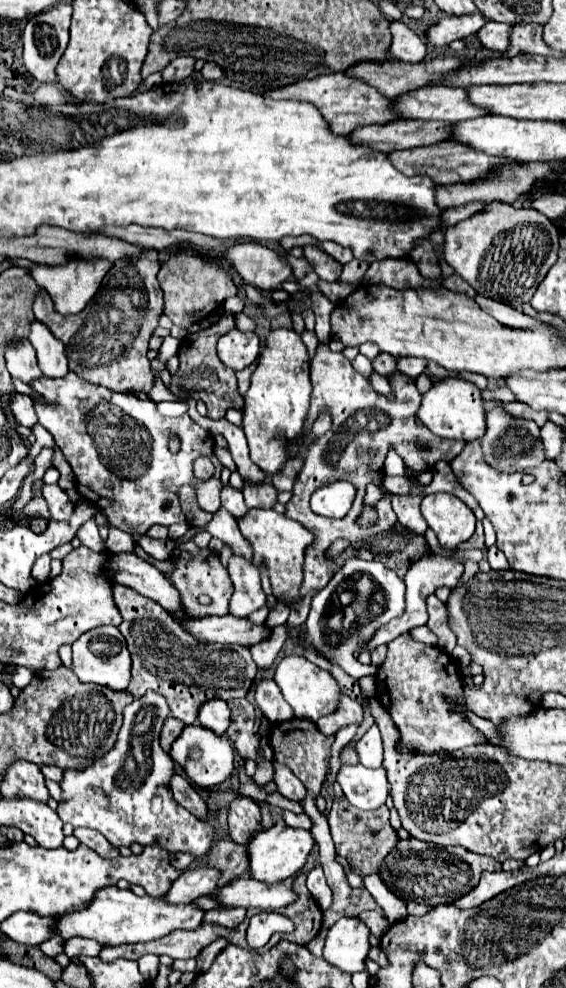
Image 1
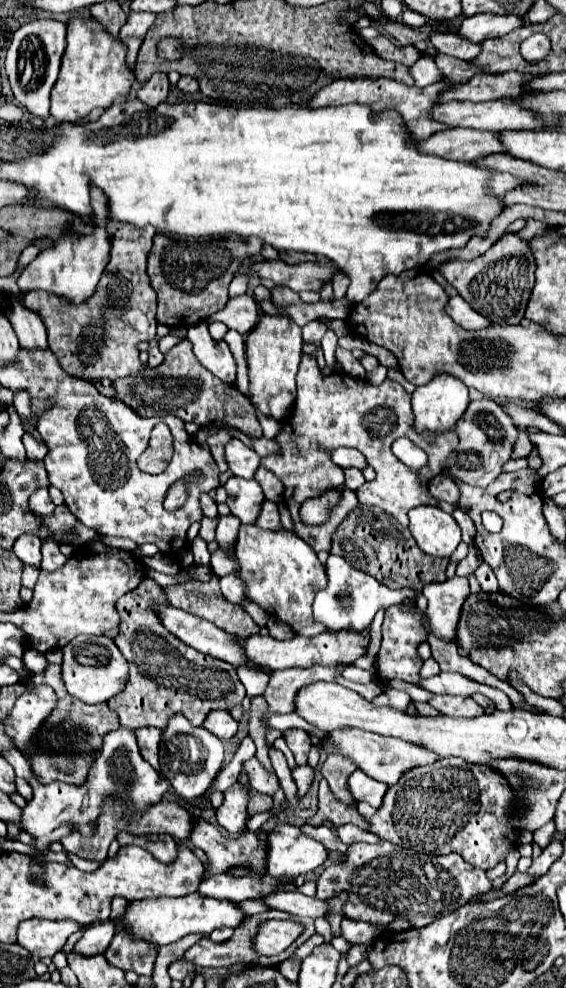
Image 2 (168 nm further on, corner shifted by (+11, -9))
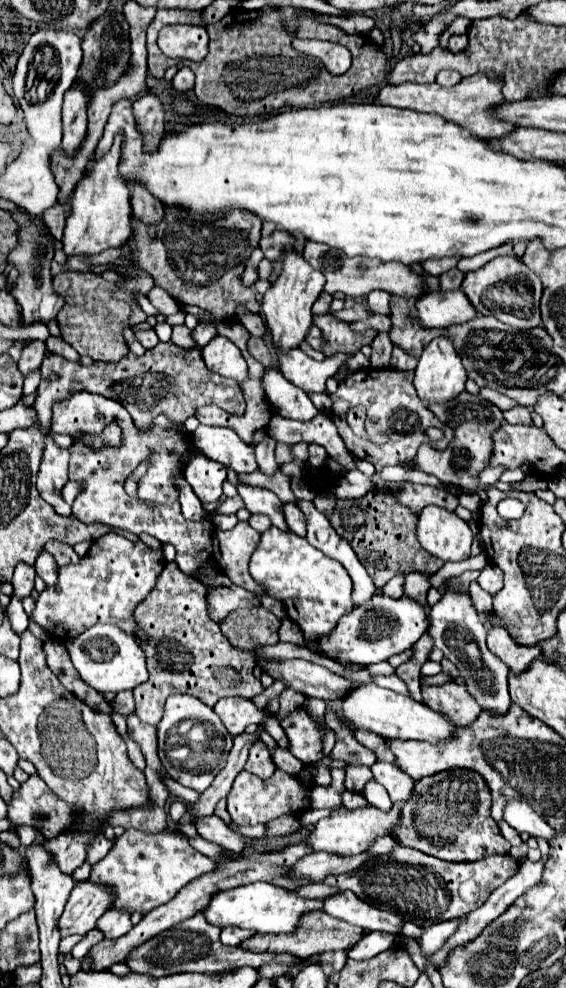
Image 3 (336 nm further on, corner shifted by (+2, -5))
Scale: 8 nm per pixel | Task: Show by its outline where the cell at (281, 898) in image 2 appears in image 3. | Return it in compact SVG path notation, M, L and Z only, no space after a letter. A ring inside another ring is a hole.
M339 892L337 896L323 898L323 908L329 916L343 918L349 924L361 926L369 932L387 932L397 936L403 926L403 918L395 912L375 908L363 900L359 900L353 892Z

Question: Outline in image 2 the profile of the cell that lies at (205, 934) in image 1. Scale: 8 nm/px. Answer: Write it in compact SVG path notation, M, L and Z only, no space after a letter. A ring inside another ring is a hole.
M256 914L256 916L246 918L246 922L242 922L242 924L234 930L232 938L226 940L226 942L220 942L220 944L212 942L210 938L202 938L200 942L196 942L194 946L190 946L190 948L184 952L182 960L192 962L194 966L202 966L202 968L210 968L210 966L214 966L214 968L224 968L224 966L226 966L226 968L228 968L228 966L234 966L234 964L256 964L256 962L260 962L260 964L278 964L282 962L282 960L290 958L290 956L294 954L294 950L296 950L300 944L304 944L304 942L316 932L316 930L314 930L314 922L312 922L310 918L306 918L306 920L302 920L304 932L298 936L298 940L296 940L288 950L284 950L284 952L276 956L258 956L258 954L254 954L254 950L250 948L250 938L252 938L252 934L254 934L254 930L256 930L256 926L258 926L260 922L264 922L264 914Z

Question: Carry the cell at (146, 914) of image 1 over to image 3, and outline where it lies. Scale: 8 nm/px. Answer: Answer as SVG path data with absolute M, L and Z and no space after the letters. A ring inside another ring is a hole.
M255 882L243 888L233 888L227 892L217 892L211 898L209 908L203 912L211 924L223 928L223 926L239 926L239 928L251 928L257 932L285 932L291 934L299 926L299 918L309 914L309 912L323 912L323 902L321 900L307 900L301 898L299 894L277 888L265 882Z

